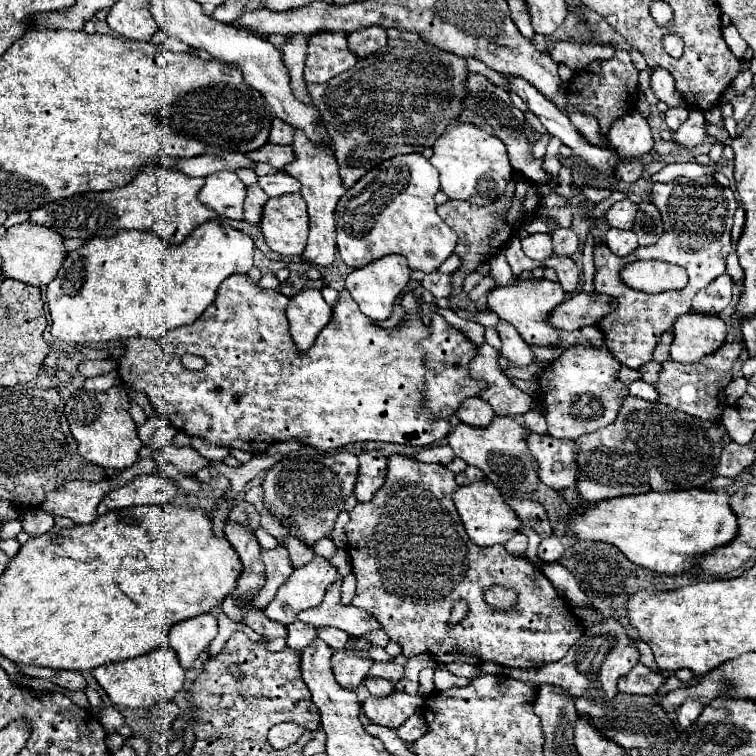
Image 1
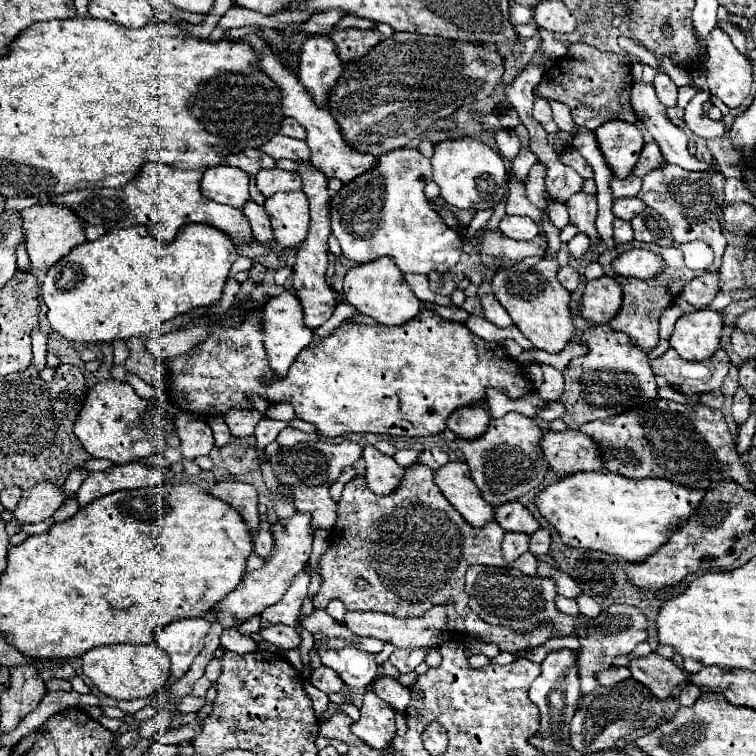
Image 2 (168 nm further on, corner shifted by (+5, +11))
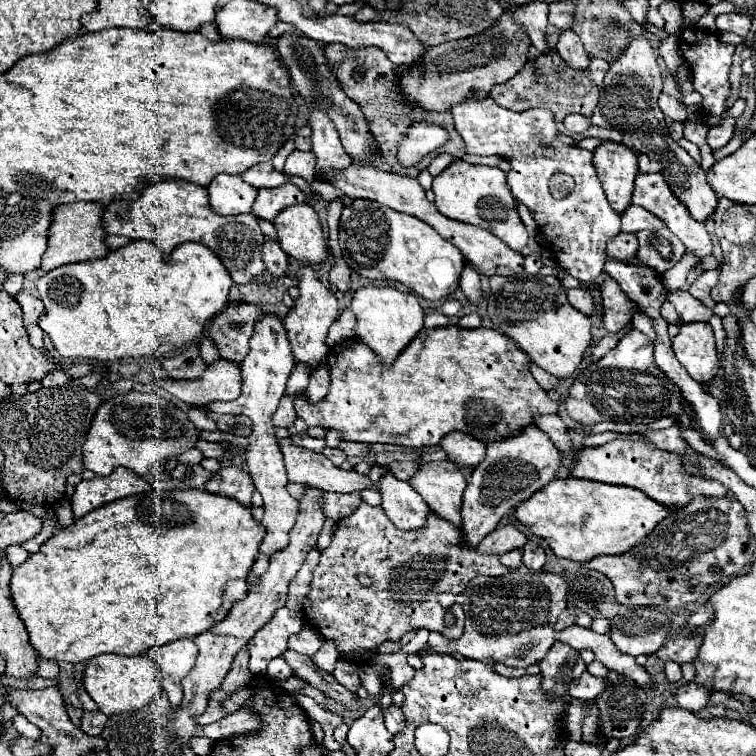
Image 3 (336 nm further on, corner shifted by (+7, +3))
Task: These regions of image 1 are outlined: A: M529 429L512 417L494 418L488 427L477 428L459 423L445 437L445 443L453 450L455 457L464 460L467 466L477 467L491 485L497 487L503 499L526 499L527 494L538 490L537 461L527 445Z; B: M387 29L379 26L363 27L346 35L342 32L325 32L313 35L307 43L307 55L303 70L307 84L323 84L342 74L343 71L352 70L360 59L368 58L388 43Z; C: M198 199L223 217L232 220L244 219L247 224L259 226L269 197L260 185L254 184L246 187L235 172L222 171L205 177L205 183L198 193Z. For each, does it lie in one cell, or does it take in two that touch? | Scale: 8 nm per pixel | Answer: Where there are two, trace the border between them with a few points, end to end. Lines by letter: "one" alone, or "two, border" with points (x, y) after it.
A: one
B: two, border (347, 35), (348, 49), (359, 59)
C: two, border (247, 187), (242, 204), (243, 218)

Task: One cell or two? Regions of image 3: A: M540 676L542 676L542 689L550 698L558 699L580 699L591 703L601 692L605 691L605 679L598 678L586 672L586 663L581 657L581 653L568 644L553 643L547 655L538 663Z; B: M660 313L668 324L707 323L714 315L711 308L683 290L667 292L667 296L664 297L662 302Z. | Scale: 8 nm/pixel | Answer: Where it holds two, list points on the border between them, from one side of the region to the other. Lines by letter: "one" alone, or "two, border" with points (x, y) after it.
A: two, border (585, 672), (583, 671), (568, 685), (567, 695), (569, 697)
B: two, border (667, 296), (675, 310), (681, 323)

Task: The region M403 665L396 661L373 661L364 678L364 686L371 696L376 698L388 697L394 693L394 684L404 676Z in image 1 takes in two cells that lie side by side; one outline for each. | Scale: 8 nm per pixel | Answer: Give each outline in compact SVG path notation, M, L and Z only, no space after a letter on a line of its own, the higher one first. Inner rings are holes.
M373 661L372 666L368 668L365 678L381 678L387 679L388 682L396 684L396 682L404 676L403 665L396 661Z
M364 678L363 684L370 692L370 695L376 698L388 697L388 695L395 691L394 684L388 682L387 679Z

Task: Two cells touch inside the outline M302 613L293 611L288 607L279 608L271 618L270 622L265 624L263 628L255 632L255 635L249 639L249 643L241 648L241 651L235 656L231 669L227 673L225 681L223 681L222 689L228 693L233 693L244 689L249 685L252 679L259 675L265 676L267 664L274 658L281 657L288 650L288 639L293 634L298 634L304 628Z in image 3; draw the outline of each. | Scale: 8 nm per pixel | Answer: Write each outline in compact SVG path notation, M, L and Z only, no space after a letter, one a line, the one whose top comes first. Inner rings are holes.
M288 607L279 608L270 622L255 632L246 644L249 652L248 668L254 677L265 676L267 664L288 650L288 639L304 628L302 613Z
M248 647L241 648L241 651L237 653L232 662L231 669L227 673L225 681L223 681L222 689L224 691L231 694L244 689L255 678L248 668L249 658Z

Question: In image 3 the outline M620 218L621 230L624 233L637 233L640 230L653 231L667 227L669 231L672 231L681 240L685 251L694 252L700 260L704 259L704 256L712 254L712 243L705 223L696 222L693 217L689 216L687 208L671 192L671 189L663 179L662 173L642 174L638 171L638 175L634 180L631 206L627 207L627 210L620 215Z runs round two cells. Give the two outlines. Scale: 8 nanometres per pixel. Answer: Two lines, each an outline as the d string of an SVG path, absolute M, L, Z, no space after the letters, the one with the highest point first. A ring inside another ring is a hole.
M638 171L638 175L634 180L632 203L660 217L668 230L672 231L672 233L681 240L685 251L694 252L700 260L704 259L704 256L712 254L712 243L705 223L696 222L696 220L693 220L693 217L689 216L687 208L685 208L685 205L681 204L681 201L677 200L677 197L671 192L671 189L663 179L662 173L642 174Z
M633 203L627 207L624 214L620 215L620 218L621 230L624 233L637 233L640 230L653 231L666 228L666 225L661 221L660 217Z

